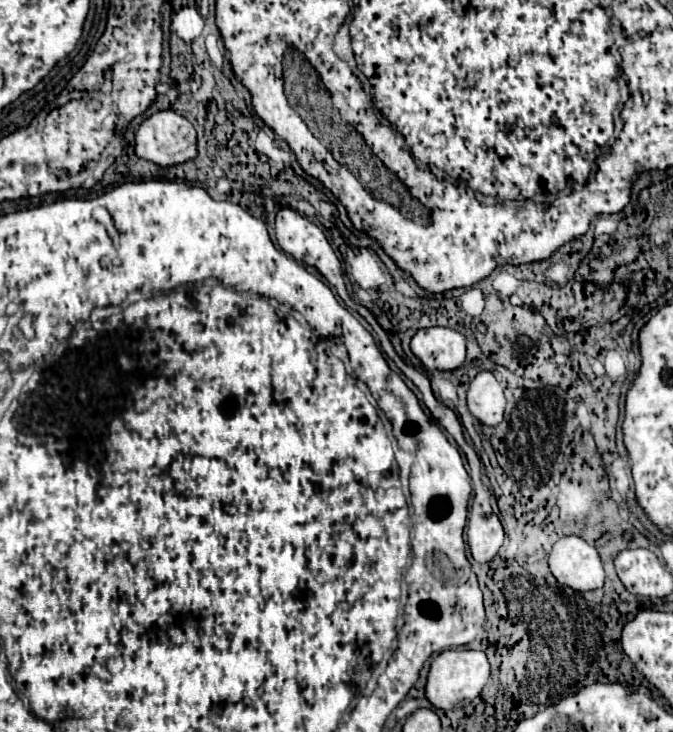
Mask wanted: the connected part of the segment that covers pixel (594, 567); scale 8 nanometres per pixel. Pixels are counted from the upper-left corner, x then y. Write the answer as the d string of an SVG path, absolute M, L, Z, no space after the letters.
M576 535L562 537L554 543L550 571L560 585L568 585L574 591L600 589L606 579L596 547Z

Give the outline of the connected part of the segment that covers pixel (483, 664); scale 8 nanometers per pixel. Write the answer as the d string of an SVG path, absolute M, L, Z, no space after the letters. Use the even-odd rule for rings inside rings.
M442 651L438 657L432 659L428 683L426 683L426 697L438 709L454 709L460 701L472 701L482 693L490 677L490 663L482 651Z

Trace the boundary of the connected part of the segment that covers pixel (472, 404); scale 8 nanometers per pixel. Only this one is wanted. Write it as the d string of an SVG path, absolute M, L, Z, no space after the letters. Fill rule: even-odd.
M482 371L474 377L468 389L468 409L484 425L496 427L504 415L504 391L490 371Z

